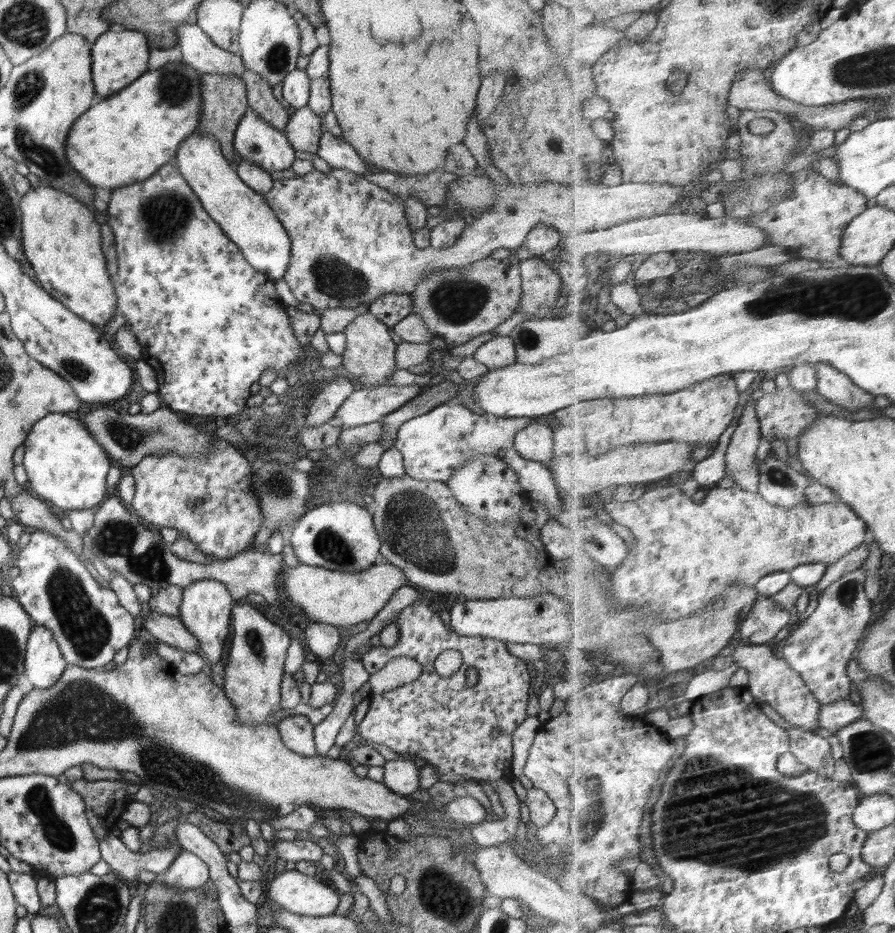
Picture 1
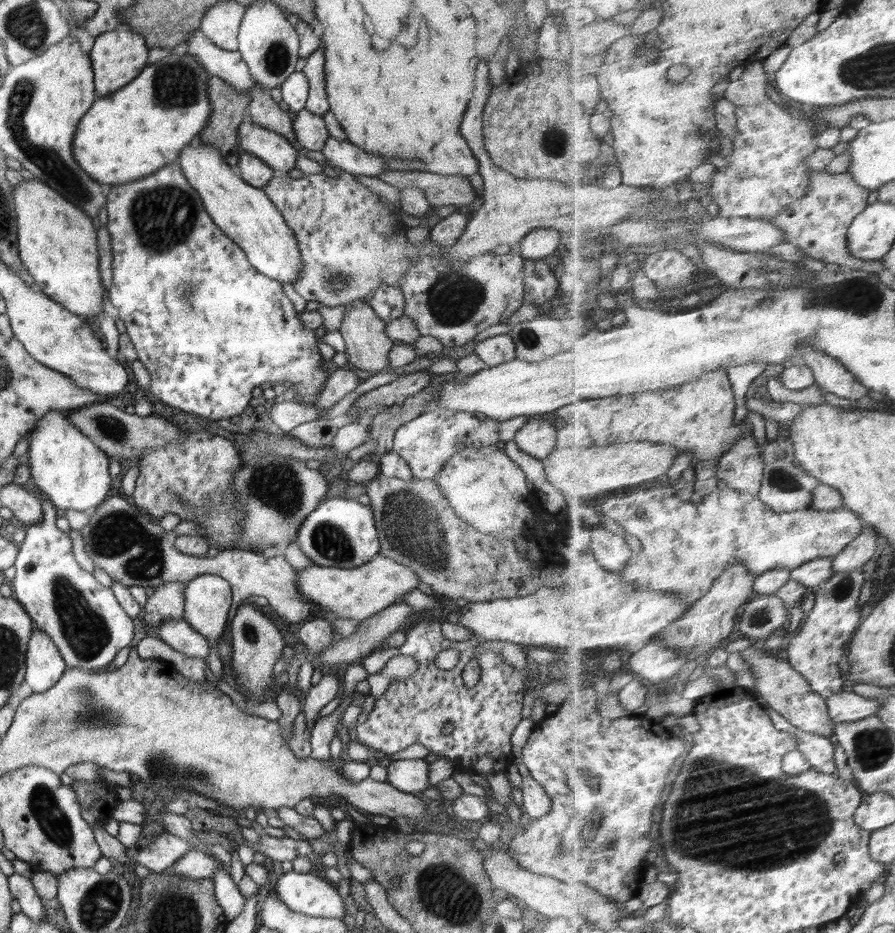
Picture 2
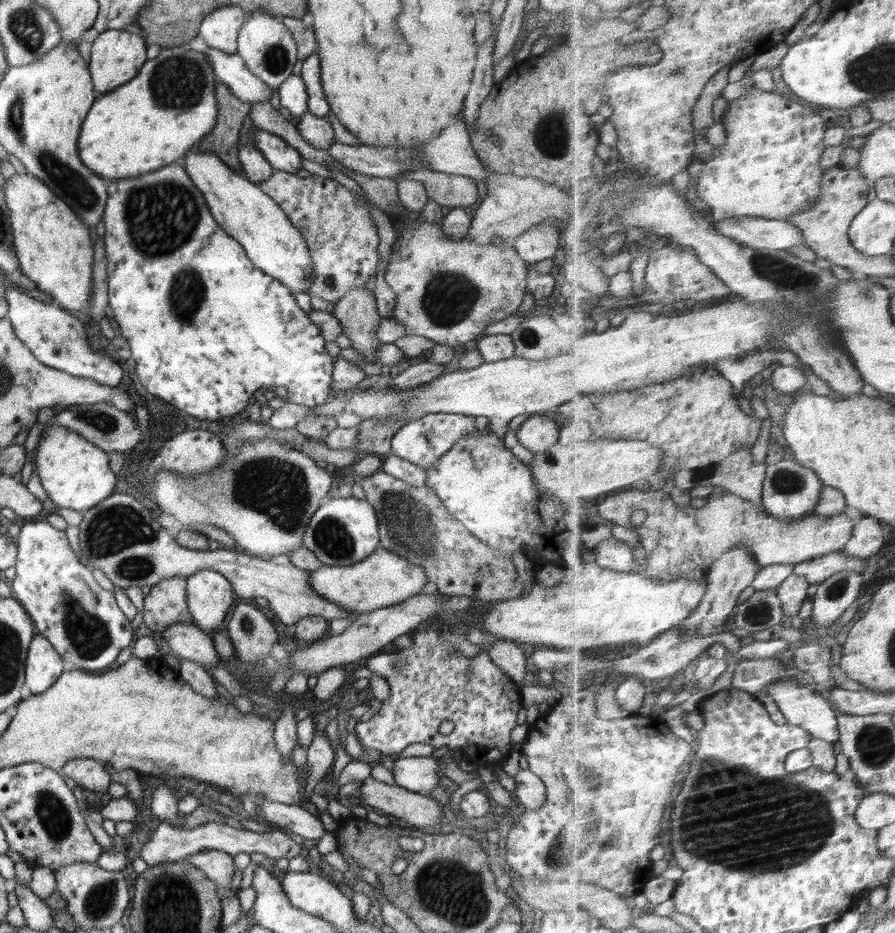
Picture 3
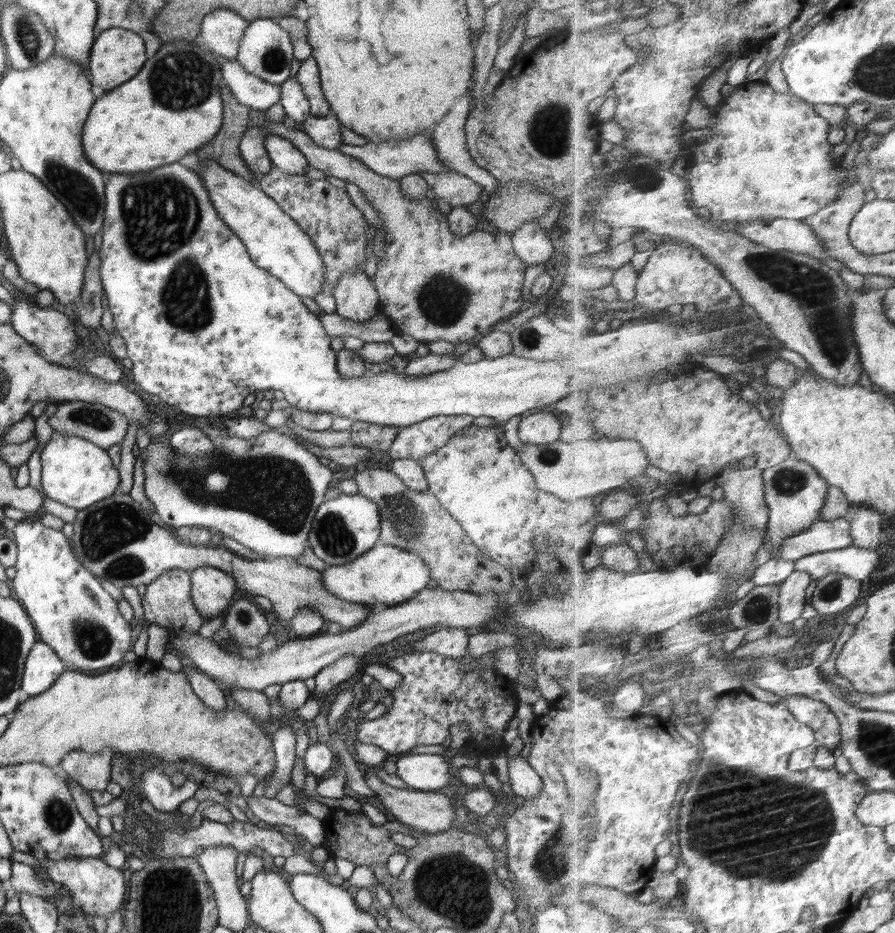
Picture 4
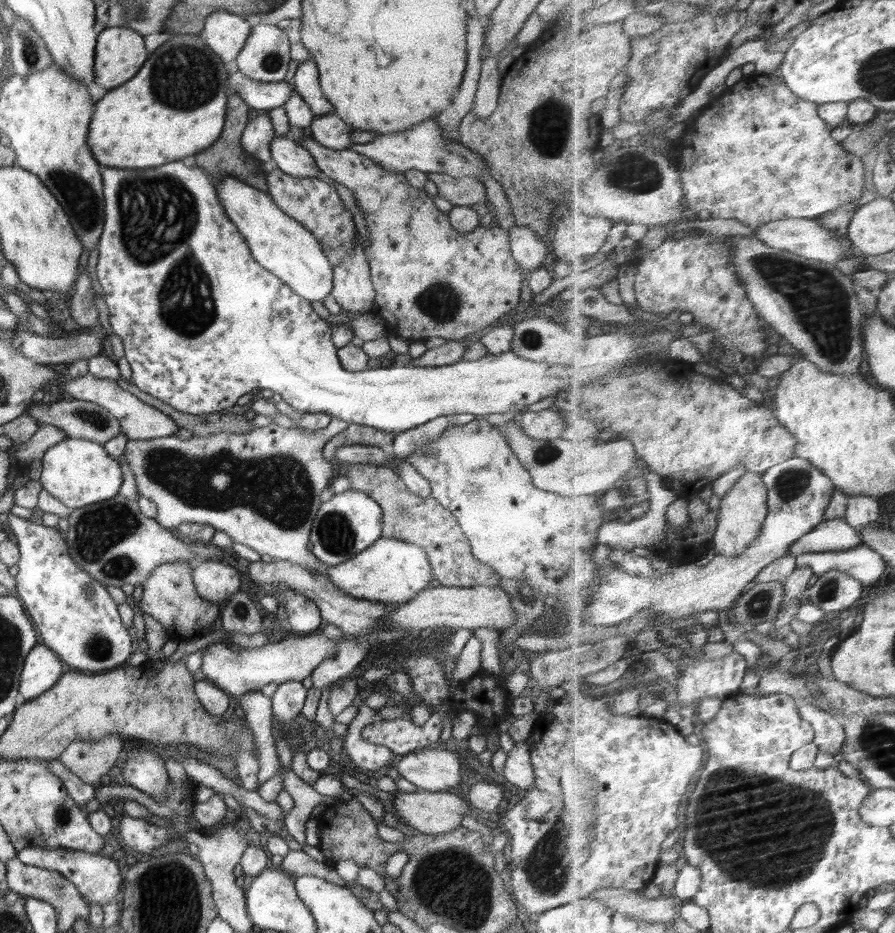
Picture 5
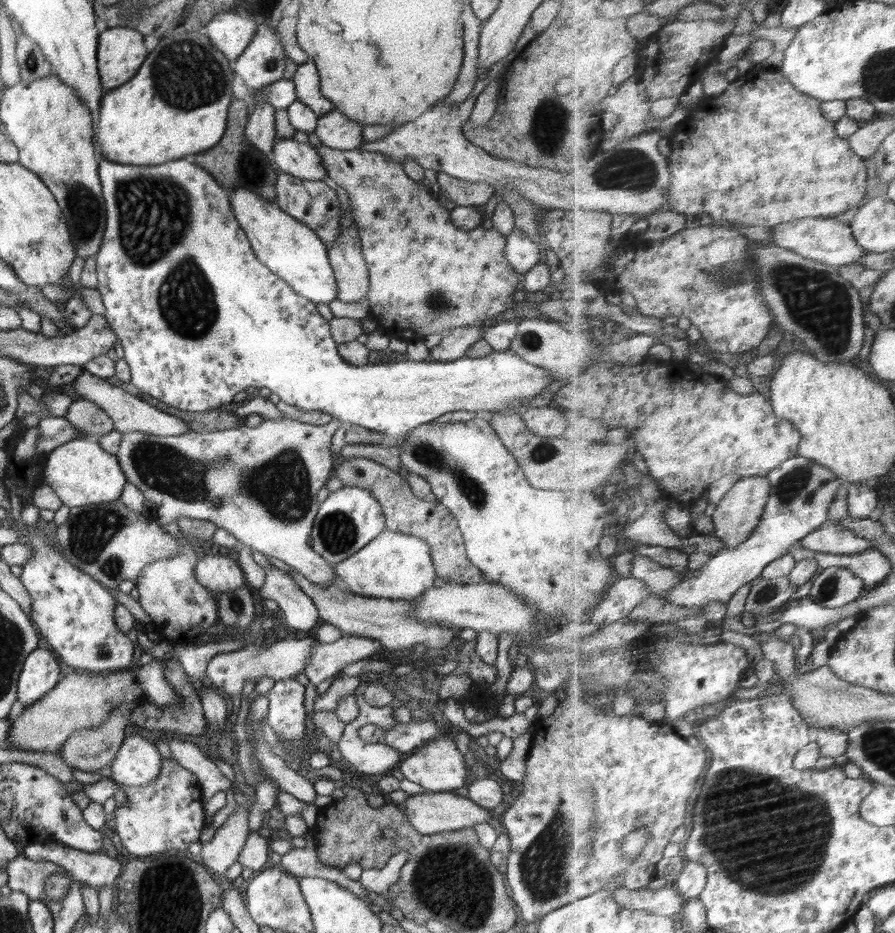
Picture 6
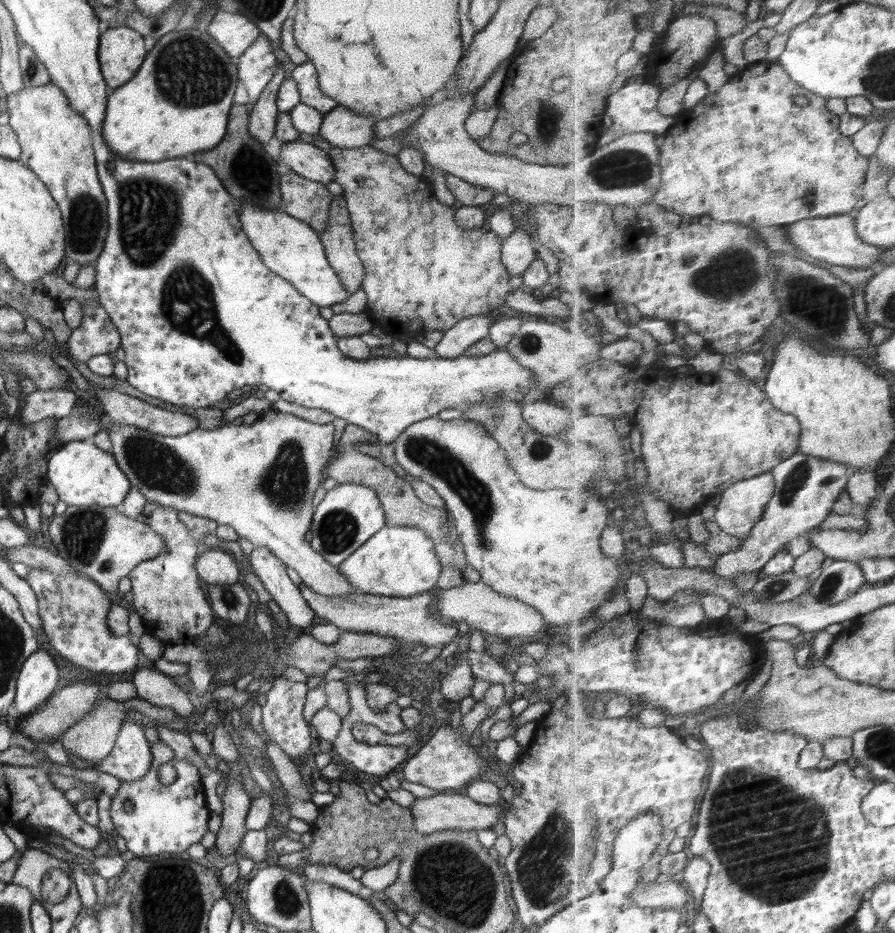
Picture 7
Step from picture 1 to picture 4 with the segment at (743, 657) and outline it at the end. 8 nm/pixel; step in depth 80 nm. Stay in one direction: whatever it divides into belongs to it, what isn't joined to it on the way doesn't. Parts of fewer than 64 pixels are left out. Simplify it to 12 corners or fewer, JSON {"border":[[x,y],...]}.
{"border":[[788,695],[785,703],[816,731],[817,744],[841,746],[843,730],[835,710],[823,700]]}

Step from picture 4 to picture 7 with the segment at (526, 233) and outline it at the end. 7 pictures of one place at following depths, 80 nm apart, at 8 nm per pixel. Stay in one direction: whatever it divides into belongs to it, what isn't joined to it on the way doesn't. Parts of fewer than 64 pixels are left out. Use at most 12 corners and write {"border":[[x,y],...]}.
{"border":[[516,228],[501,243],[510,277],[521,276],[539,256],[531,235]]}

